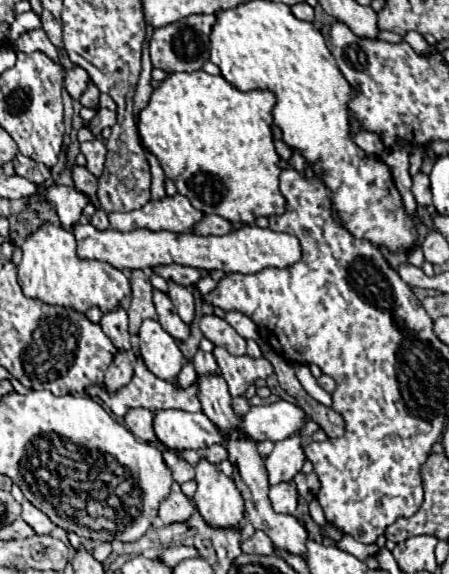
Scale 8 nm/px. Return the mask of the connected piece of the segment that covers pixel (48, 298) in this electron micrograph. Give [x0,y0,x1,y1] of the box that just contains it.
[17,222,131,312]

